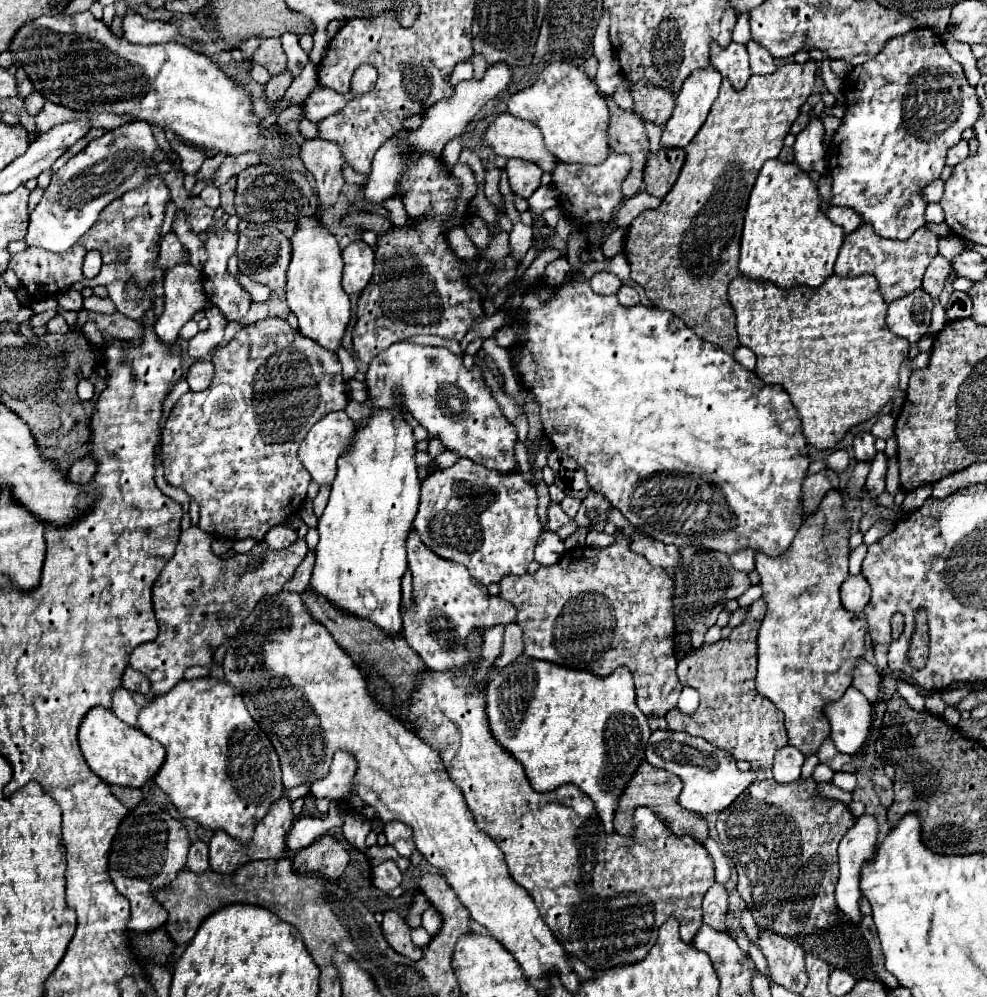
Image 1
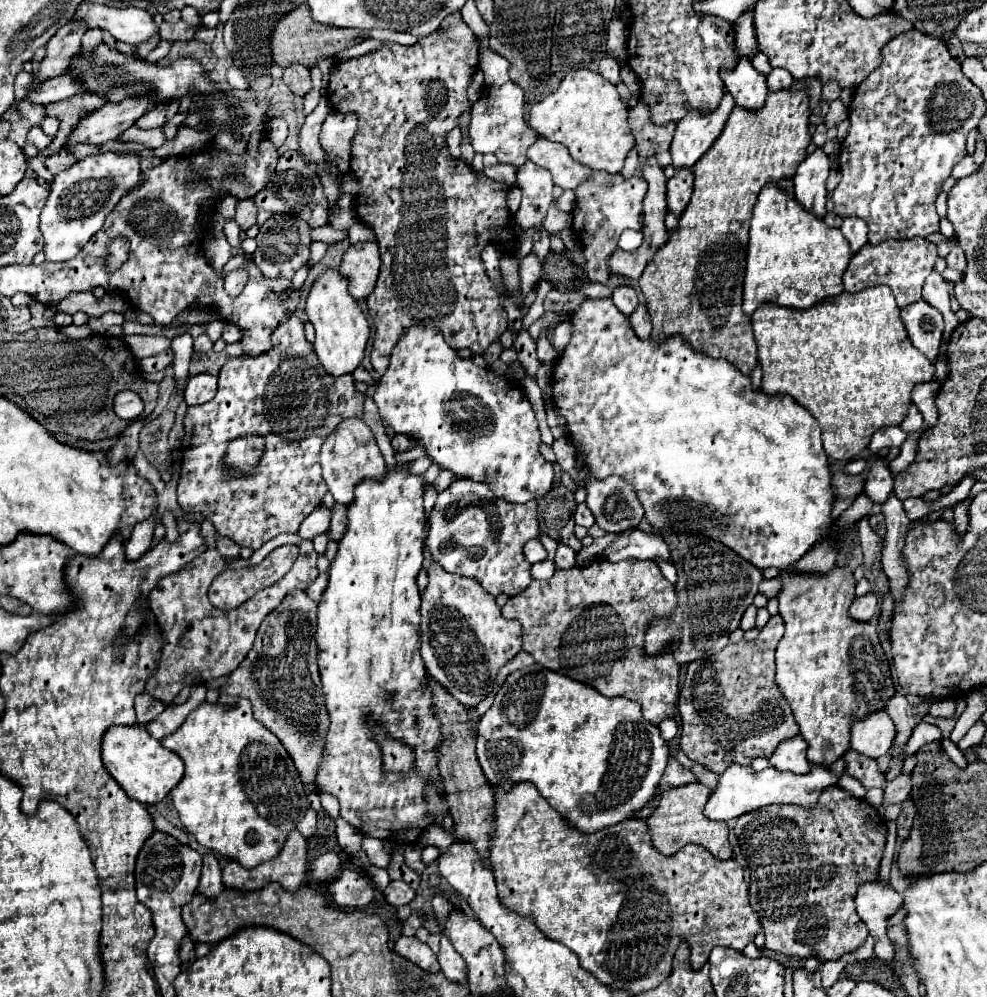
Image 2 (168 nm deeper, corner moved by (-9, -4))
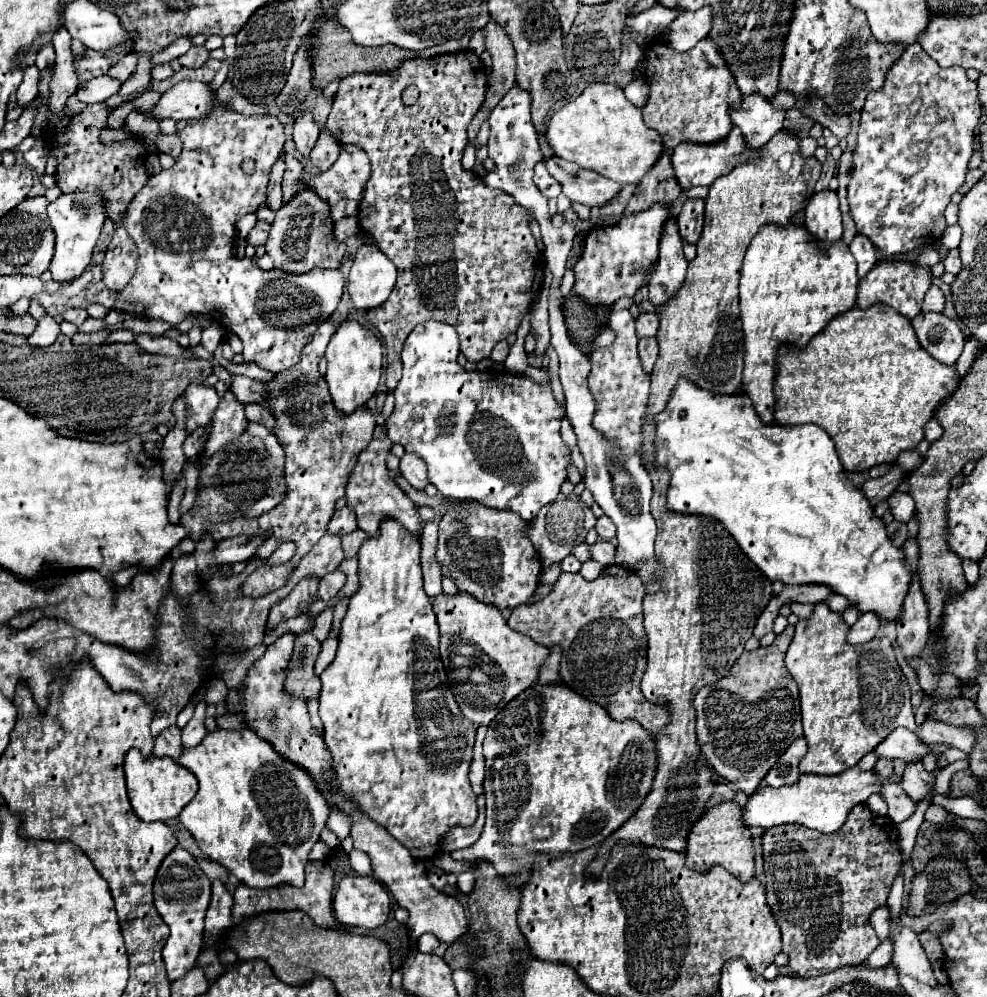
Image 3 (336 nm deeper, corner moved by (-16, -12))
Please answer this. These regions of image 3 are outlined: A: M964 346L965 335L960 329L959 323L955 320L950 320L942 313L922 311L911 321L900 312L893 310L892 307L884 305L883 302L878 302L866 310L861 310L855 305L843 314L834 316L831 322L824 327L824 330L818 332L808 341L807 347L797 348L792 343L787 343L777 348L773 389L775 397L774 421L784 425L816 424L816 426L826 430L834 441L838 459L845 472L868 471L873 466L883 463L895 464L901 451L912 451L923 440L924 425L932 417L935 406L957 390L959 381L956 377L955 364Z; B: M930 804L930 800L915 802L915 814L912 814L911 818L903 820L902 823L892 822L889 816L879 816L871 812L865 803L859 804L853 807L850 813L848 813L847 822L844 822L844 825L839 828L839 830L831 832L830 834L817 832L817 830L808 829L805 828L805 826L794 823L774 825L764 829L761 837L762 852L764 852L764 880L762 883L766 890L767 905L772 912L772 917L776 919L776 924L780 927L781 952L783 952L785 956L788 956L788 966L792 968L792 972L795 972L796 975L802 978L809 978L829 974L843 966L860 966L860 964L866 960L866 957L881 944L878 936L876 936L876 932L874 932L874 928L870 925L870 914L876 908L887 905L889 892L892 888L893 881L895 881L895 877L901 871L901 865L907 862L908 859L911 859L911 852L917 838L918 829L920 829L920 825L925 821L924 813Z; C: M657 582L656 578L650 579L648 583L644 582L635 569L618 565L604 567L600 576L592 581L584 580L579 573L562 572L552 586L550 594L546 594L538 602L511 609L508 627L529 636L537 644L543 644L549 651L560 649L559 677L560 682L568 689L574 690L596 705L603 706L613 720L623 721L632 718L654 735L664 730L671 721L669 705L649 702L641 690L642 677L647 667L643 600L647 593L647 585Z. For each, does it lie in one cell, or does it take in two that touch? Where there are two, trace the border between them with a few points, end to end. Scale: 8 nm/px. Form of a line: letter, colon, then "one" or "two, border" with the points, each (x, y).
A: two, border (911, 321), (911, 326), (919, 344), (944, 365), (954, 367)
B: two, border (897, 823), (897, 843), (901, 864)
C: one

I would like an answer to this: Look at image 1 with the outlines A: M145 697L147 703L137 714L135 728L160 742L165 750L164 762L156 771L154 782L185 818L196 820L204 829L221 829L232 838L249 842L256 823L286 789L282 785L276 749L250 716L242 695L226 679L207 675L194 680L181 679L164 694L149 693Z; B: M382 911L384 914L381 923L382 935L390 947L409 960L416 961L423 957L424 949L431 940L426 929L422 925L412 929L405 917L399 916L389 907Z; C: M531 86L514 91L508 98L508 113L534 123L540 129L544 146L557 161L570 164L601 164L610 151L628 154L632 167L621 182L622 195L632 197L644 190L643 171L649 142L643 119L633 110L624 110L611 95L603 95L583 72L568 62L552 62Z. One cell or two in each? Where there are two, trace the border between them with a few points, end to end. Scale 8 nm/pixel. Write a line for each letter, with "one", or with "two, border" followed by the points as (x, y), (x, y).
A: one
B: two, border (413, 929), (410, 932), (410, 938), (423, 950)
C: two, border (604, 95), (603, 100), (608, 111), (606, 139), (611, 150)

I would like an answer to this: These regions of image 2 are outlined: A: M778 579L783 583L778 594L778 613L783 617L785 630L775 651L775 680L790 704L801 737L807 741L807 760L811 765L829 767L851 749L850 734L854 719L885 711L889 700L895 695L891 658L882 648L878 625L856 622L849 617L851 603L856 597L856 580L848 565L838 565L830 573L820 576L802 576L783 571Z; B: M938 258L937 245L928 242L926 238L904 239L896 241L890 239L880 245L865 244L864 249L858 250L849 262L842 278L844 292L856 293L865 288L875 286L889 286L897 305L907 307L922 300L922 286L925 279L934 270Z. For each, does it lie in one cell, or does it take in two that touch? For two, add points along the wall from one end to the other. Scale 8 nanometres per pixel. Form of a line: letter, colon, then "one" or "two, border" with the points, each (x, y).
A: one
B: one

